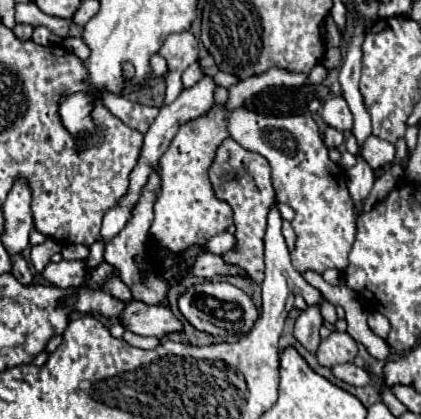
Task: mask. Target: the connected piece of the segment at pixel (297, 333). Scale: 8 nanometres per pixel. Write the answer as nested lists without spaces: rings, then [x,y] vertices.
[[[310,306],[308,310],[304,310],[296,324],[294,324],[294,338],[308,350],[308,352],[316,352],[318,344],[320,344],[320,336],[318,336],[318,328],[324,324],[322,314],[318,310],[318,306]]]

